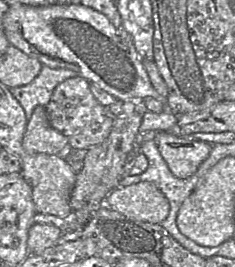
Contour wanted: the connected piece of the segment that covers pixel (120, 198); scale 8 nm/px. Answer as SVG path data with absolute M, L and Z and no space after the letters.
M150 181L115 188L105 198L105 205L132 220L152 224L161 224L170 210L168 199Z

